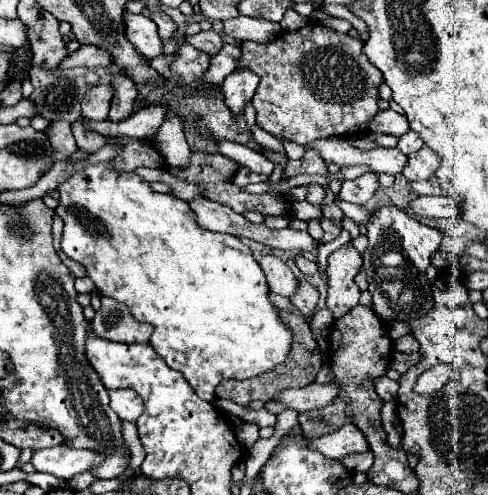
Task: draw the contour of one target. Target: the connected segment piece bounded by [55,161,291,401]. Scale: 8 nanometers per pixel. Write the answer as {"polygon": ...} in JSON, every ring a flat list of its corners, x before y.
{"polygon":[[109,161,71,173,57,191,61,197,55,213,65,221,61,249,73,261,85,265,87,277,101,295,125,303,135,319,155,327,149,341,151,347,169,367,185,375,203,401,213,401,213,389,221,379,243,381,285,361,291,349,291,331,269,301,263,269,239,237,203,229,187,201,155,193,137,173,117,171]]}

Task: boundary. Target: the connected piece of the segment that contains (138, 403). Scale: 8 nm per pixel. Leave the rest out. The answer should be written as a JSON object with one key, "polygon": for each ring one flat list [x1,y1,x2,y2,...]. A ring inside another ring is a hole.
{"polygon":[[117,389,109,391,111,397,111,409,123,419,123,421,137,421,139,415,145,411,145,403,141,401,141,395,133,389]]}

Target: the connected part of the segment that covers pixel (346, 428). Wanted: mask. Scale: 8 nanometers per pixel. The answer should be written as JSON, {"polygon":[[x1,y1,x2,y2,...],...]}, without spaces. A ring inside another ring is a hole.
{"polygon":[[343,425,339,431,311,439,309,445,313,445,315,451,321,451,329,459,341,459,351,453,363,453,367,451,367,441,365,435,353,425]]}

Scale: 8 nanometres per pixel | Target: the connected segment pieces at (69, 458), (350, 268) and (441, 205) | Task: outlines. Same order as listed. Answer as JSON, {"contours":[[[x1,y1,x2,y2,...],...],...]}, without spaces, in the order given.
{"contours":[[[51,447,51,449,41,449,33,453,31,463,35,465,37,471,51,473,61,479,71,479,77,473,91,471,93,467,101,465,105,461,105,455,89,449,73,449,73,447]],[[343,245,327,259,327,309,331,311,333,319,339,319,347,311,359,305,359,287,355,285,355,275,363,265,361,255,355,247]],[[447,195,441,197,417,197,409,203,409,211,417,216,435,217,435,219,451,219,461,215,461,207,457,207,457,199,449,199]]]}

